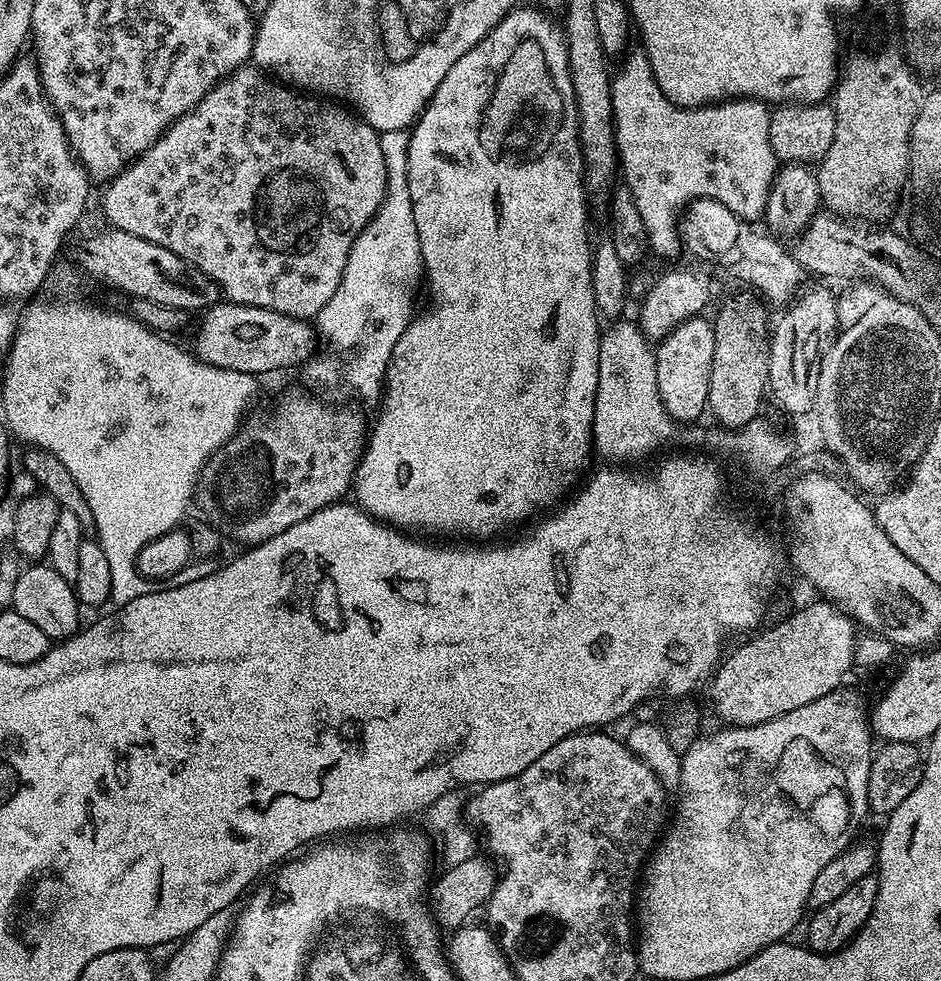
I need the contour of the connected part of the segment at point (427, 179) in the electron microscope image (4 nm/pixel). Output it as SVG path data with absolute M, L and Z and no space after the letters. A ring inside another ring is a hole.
M517 6L505 16L475 46L450 70L446 70L446 78L438 86L438 90L424 106L415 124L410 129L408 138L408 185L410 186L410 202L414 206L414 226L418 226L418 242L420 243L420 258L423 271L426 273L426 288L432 295L432 308L417 315L408 321L408 329L398 338L398 342L392 351L392 357L388 360L388 372L384 376L384 391L379 401L380 417L370 428L370 435L366 440L364 455L360 457L360 464L356 467L354 481L355 503L363 508L368 515L376 520L383 520L385 524L391 524L394 528L411 530L416 534L428 534L424 532L465 532L465 537L484 536L480 538L492 538L495 532L504 532L523 520L531 521L539 508L551 509L561 498L567 497L573 491L574 486L581 483L582 477L589 471L588 459L594 453L593 428L595 426L596 395L598 394L598 366L600 365L600 338L602 335L602 321L596 314L594 302L594 282L592 281L592 254L594 251L593 237L588 237L588 196L585 183L585 167L583 152L579 142L579 118L577 116L576 96L574 82L571 81L571 70L568 65L568 44L561 25L551 20L547 11L536 8L523 8Z

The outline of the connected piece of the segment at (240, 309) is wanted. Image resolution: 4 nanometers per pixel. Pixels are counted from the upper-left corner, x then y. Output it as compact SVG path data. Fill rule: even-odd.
M217 302L201 316L204 317L196 328L194 354L202 362L226 370L238 370L242 374L260 378L263 377L263 372L276 372L279 368L292 368L295 364L303 365L318 348L318 332L309 321L278 314L274 310L231 302Z

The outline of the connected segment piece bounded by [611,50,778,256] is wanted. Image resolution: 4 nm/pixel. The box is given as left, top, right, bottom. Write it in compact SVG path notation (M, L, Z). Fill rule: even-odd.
M643 50L631 52L623 57L620 69L615 69L611 77L613 124L618 168L622 174L624 171L623 181L634 194L638 214L642 214L649 249L660 256L672 256L681 251L681 213L696 199L716 199L741 218L763 217L778 171L776 151L770 146L769 105L751 98L729 98L703 104L701 108L683 108L662 94L647 54Z

